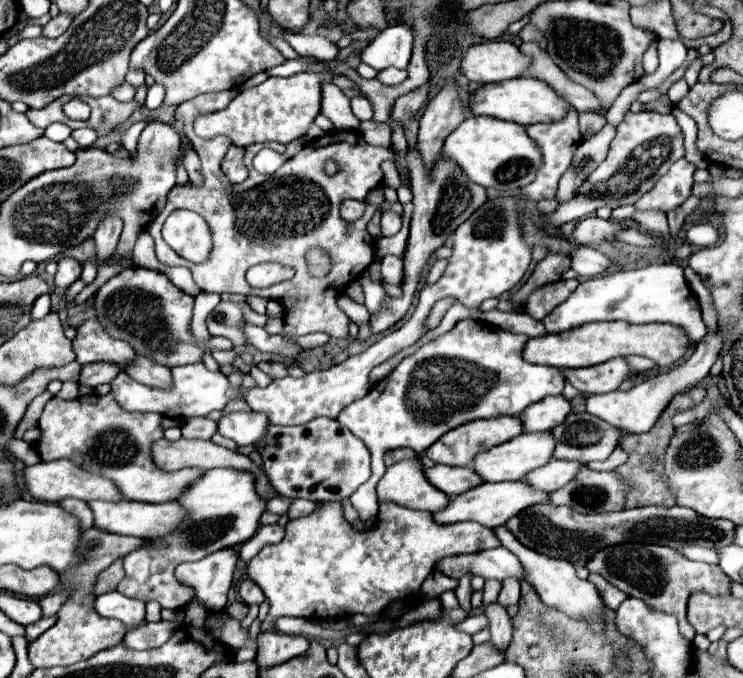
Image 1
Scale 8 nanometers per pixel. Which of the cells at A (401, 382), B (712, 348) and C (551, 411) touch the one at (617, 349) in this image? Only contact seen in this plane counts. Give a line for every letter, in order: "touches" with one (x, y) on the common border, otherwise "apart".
A: touches (536, 363)
B: touches (679, 360)
C: apart

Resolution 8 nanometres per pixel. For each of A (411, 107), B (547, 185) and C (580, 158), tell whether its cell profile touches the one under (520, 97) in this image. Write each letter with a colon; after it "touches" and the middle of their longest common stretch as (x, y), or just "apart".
A: apart
B: touches (552, 121)
C: apart

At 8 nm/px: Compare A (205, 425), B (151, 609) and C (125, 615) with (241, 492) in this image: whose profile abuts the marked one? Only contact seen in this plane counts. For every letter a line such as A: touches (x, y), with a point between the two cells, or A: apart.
A: apart
B: touches (155, 601)
C: touches (129, 597)

